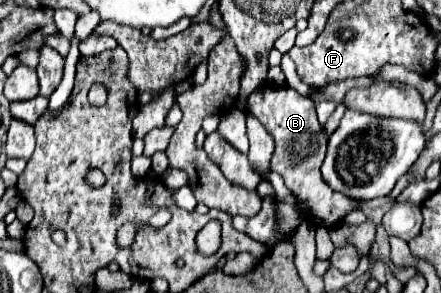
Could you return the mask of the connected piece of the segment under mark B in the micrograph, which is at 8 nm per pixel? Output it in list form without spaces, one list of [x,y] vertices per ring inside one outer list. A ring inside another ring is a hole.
[[[262,86],[248,98],[248,112],[254,114],[262,126],[268,130],[268,134],[274,138],[274,154],[270,160],[270,170],[278,172],[284,178],[286,188],[308,206],[308,216],[312,218],[312,224],[318,228],[330,228],[342,222],[352,210],[358,210],[358,202],[334,192],[322,178],[320,166],[326,156],[328,136],[324,128],[320,126],[314,110],[314,102],[310,98],[300,96],[296,90],[282,86]]]

